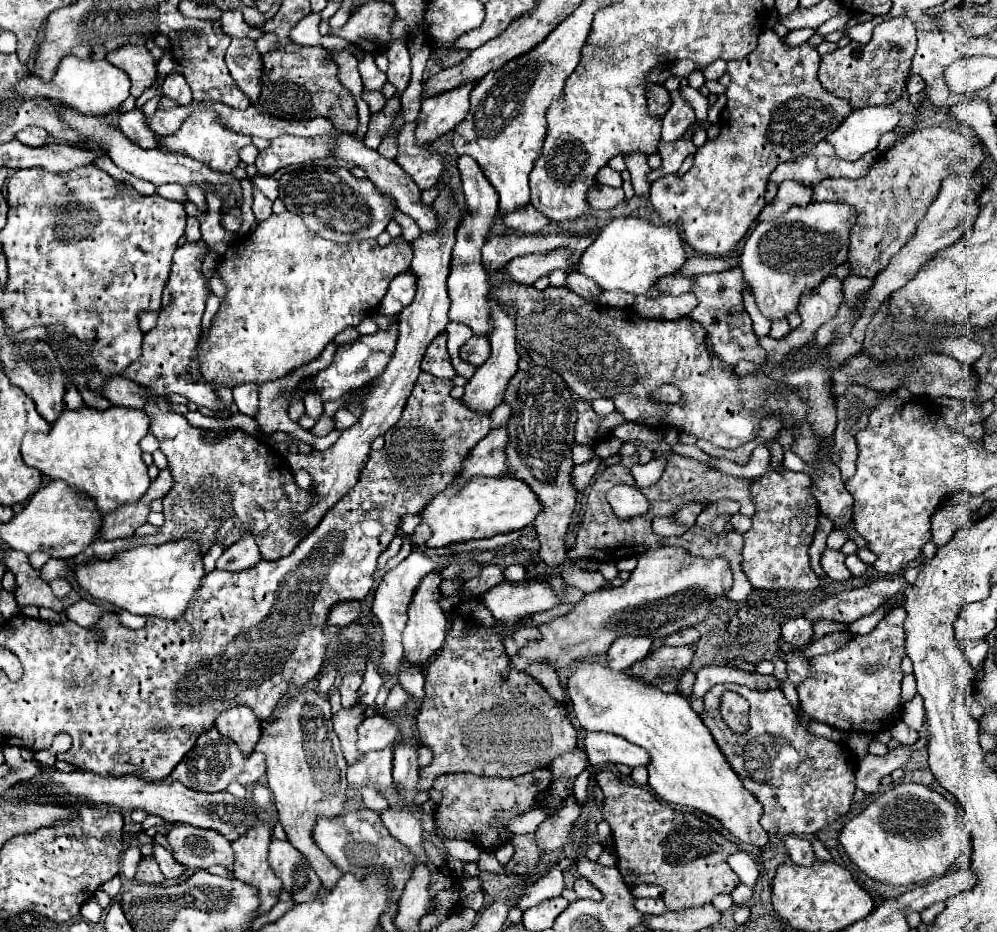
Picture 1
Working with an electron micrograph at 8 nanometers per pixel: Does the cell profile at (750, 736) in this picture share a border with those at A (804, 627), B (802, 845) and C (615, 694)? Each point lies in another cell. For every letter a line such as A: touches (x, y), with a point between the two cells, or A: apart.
A: apart
B: touches (795, 833)
C: touches (736, 774)

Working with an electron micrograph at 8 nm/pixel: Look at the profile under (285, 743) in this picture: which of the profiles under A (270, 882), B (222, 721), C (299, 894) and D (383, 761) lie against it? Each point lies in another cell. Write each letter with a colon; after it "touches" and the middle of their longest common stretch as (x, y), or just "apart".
A: touches (272, 799)
B: touches (259, 736)
C: touches (307, 860)
D: touches (345, 777)

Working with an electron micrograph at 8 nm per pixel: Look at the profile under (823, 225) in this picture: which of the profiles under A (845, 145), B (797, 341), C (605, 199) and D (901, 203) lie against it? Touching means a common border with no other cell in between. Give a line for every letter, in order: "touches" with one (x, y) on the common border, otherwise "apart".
A: apart
B: touches (812, 289)
C: apart
D: touches (852, 221)

